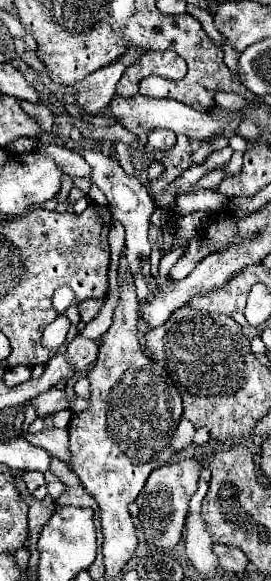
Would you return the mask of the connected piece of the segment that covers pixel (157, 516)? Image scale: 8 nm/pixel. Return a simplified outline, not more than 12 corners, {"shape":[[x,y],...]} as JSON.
{"shape":[[201,462],[153,470],[135,502],[151,546],[181,540]]}

